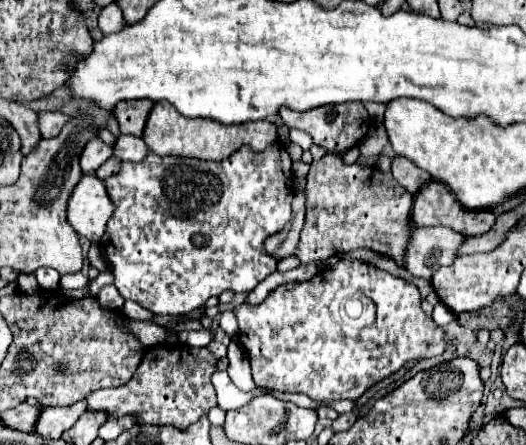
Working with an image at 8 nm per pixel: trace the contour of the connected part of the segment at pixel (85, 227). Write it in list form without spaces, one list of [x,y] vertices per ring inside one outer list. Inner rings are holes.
[[[82,174],[68,198],[70,226],[90,242],[98,242],[104,234],[106,222],[112,216],[112,202],[106,194],[104,182],[94,174]]]

